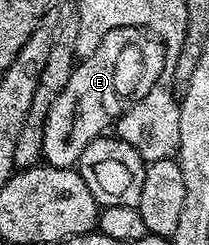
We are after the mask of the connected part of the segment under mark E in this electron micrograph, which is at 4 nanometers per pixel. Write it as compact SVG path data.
M139 27L111 29L99 41L99 49L74 66L63 93L50 105L43 129L44 162L50 167L76 168L83 149L98 135L106 134L133 104L162 82L161 74L167 71L165 62L165 45L156 35Z

